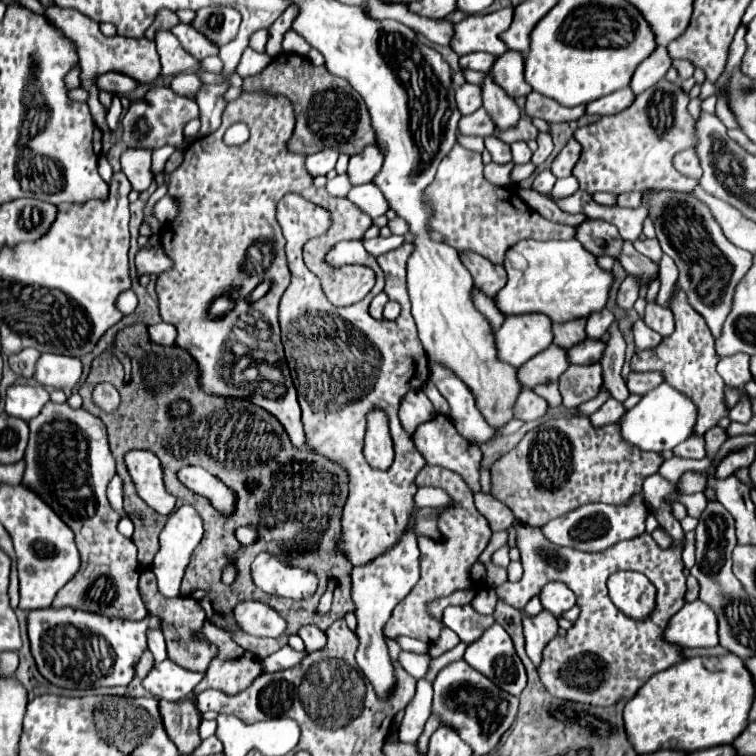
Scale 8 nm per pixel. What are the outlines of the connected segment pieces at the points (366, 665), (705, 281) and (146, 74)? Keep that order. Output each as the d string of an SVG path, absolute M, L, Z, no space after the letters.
M408 528L402 534L402 538L398 540L398 544L392 546L386 554L372 560L372 564L358 566L352 570L352 600L356 606L356 610L354 610L356 618L358 618L356 632L360 638L356 662L380 698L386 698L390 694L390 690L394 688L394 682L396 682L382 628L384 628L386 620L390 618L392 610L396 608L396 604L418 582L418 578L420 578L420 560L418 558L420 558L420 550L416 546L416 534L412 532L412 528Z
M646 190L644 196L648 198L648 216L654 222L656 238L664 254L674 258L680 270L680 288L688 294L694 308L706 318L706 324L716 338L730 312L734 288L752 266L752 254L726 240L718 222L714 222L710 208L704 202L698 202L698 198L694 198L690 192Z
M52 6L46 10L46 16L58 26L62 28L62 32L74 40L76 48L78 48L78 56L80 56L80 86L88 92L88 106L92 112L94 122L100 126L100 130L106 130L106 112L102 108L102 104L98 102L98 86L94 86L94 82L90 82L90 78L98 78L98 74L106 74L110 70L118 70L122 74L130 74L132 78L138 78L140 82L146 84L154 84L160 76L160 58L156 52L156 46L152 40L148 38L126 38L126 36L104 36L98 28L98 22L94 22L92 18L86 18L86 14L78 12L78 10L64 10L58 6Z

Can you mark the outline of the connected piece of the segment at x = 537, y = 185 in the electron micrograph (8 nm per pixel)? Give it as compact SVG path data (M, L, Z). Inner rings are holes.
M542 170L534 176L534 186L532 188L538 190L540 194L544 194L544 196L550 196L554 184L556 184L556 176L550 170Z

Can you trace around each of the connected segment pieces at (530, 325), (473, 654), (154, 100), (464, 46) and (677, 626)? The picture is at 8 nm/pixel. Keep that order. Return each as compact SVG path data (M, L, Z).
M546 314L508 316L494 334L498 342L498 358L512 366L522 366L538 352L552 344L552 320Z
M494 624L466 648L466 662L490 678L508 694L520 696L526 688L526 670L518 658L508 632Z
M152 88L146 94L146 100L134 102L128 112L122 118L122 142L128 148L148 148L156 150L166 144L182 146L184 142L184 126L190 122L190 112L192 118L198 116L198 104L194 100L182 98L174 94L170 88Z
M502 8L490 14L466 16L462 22L454 24L454 38L450 40L450 48L458 54L470 52L488 52L500 56L506 52L506 46L498 38L512 22L514 8Z
M694 600L670 618L664 638L684 648L708 648L718 644L718 618L706 602Z

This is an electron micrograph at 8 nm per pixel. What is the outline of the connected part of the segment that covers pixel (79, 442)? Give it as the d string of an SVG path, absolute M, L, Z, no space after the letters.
M48 402L42 412L30 420L30 442L26 446L26 470L22 484L34 490L52 510L66 522L66 526L74 532L74 542L80 550L80 570L74 574L74 578L56 594L52 608L74 608L74 610L86 610L86 612L96 612L96 614L106 614L110 618L128 618L132 622L138 622L146 618L148 610L138 589L138 582L142 568L136 560L136 546L130 538L124 538L118 530L116 524L120 516L110 508L108 498L106 498L106 488L112 476L116 474L114 468L114 458L108 448L106 440L106 426L92 416L90 412L78 408L70 408L66 402L64 404L54 404Z

